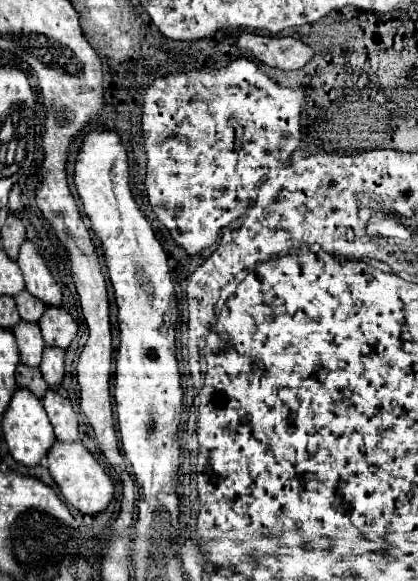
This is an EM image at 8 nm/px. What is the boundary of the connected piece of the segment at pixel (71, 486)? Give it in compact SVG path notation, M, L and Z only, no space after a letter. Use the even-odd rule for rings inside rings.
M55 441L47 453L47 465L49 465L49 473L55 479L55 483L59 485L63 497L75 505L81 513L89 513L95 515L99 511L103 511L109 501L113 499L113 483L109 479L109 475L103 471L103 467L99 467L97 459L91 455L91 451L81 443L63 443L63 441Z

